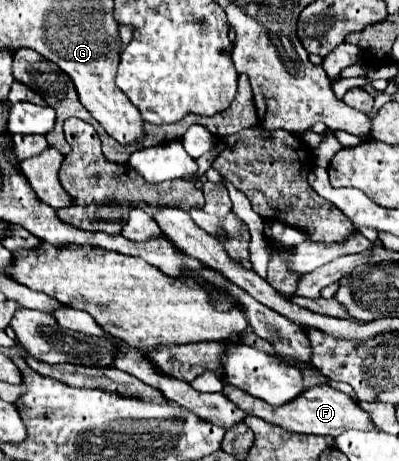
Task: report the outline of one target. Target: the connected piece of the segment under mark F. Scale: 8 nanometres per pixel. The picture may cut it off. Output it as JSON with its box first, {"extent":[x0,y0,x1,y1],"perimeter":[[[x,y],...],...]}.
{"extent":[224,385,378,437],"perimeter":[[[316,385],[308,391],[304,391],[302,399],[296,399],[294,403],[286,403],[282,407],[272,407],[262,399],[256,399],[240,389],[234,387],[224,387],[224,395],[236,403],[238,407],[246,407],[246,411],[250,411],[250,415],[256,415],[268,423],[280,425],[286,431],[292,433],[308,433],[308,435],[326,435],[326,437],[336,437],[348,429],[358,429],[358,431],[378,431],[378,427],[372,423],[370,415],[366,411],[362,411],[358,407],[358,403],[352,401],[350,395],[332,389],[328,385]]]}

